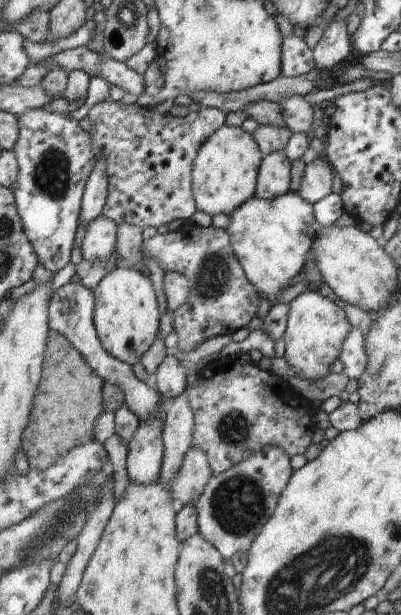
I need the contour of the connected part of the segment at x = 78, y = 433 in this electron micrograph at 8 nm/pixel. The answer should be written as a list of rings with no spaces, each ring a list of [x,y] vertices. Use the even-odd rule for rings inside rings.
[[[48,331],[42,379],[21,436],[20,446],[31,468],[44,472],[69,450],[94,439],[95,420],[104,412],[103,382],[65,336]]]

